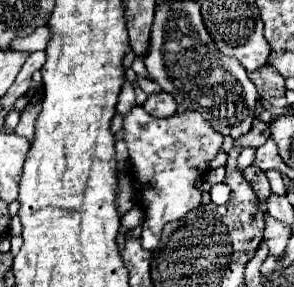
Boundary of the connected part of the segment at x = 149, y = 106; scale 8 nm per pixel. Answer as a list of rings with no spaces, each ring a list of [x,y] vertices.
[[[158,92],[158,94],[150,94],[148,100],[144,102],[144,110],[152,116],[158,116],[158,118],[166,118],[166,116],[172,116],[176,114],[176,102],[172,98],[172,94],[168,92]]]

